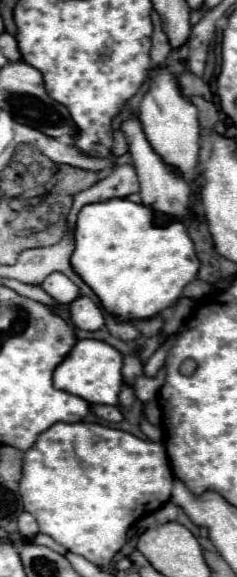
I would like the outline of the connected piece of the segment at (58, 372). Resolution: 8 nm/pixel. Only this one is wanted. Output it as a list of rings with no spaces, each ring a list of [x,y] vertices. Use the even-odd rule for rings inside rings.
[[[81,339],[75,343],[69,355],[57,365],[53,373],[53,385],[61,391],[85,399],[91,405],[117,405],[117,395],[123,387],[121,367],[123,367],[123,355],[115,347],[95,339]]]

